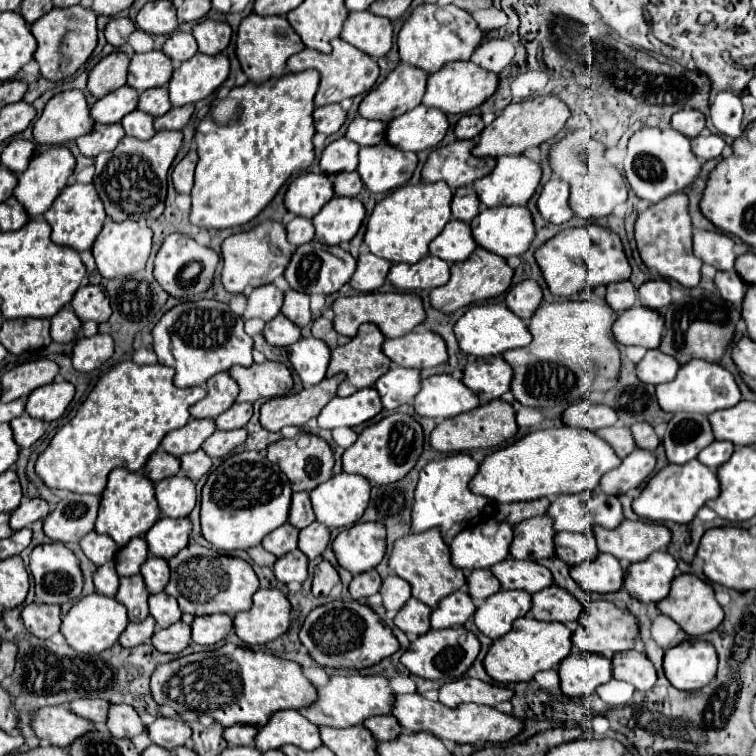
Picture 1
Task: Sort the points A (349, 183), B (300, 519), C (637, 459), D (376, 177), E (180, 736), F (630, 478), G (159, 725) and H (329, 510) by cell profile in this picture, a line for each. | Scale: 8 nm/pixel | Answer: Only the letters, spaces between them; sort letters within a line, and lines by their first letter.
A
B
C F
D
E G
H

